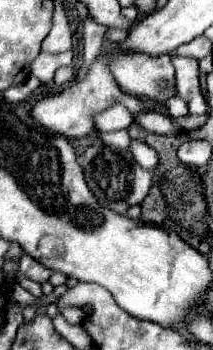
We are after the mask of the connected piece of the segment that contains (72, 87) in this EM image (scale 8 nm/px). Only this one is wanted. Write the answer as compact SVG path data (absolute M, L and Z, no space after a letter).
M99 54L97 60L93 62L93 66L89 68L89 72L83 76L83 80L79 80L79 82L73 80L59 94L53 94L53 96L47 96L47 98L39 100L35 104L35 108L31 110L31 114L33 114L33 118L37 122L41 122L43 126L47 126L47 128L51 128L51 130L55 130L55 132L59 132L59 134L63 134L67 138L81 138L81 136L87 136L91 130L95 130L93 114L105 110L107 106L111 106L115 102L123 102L131 110L131 113L150 111L140 99L119 90L119 84L109 74L107 56Z

